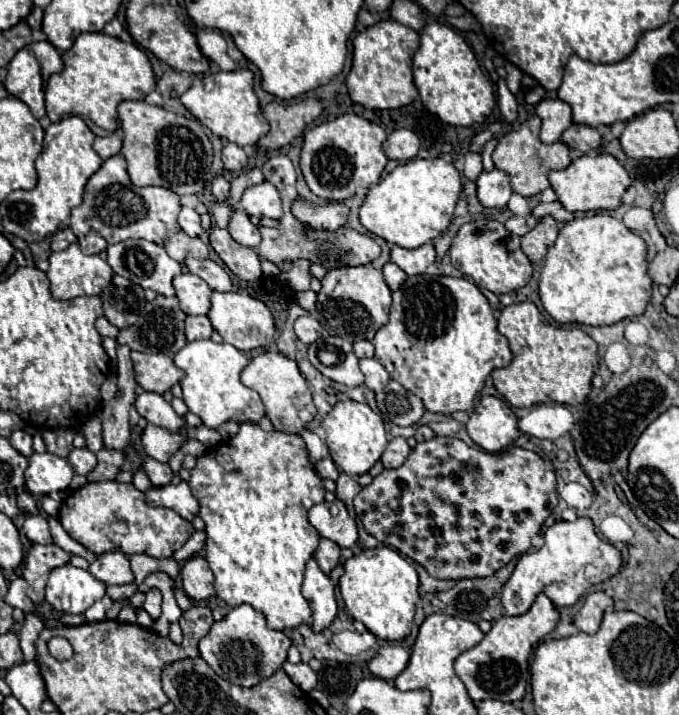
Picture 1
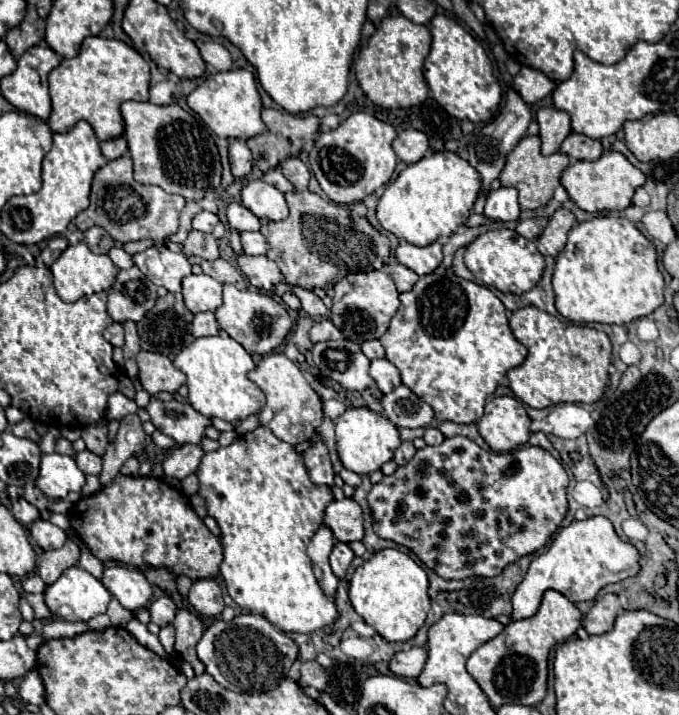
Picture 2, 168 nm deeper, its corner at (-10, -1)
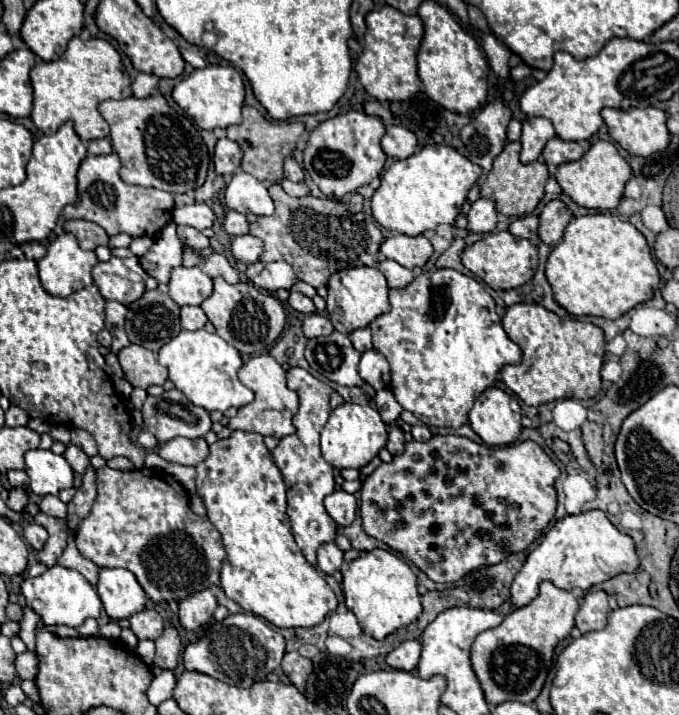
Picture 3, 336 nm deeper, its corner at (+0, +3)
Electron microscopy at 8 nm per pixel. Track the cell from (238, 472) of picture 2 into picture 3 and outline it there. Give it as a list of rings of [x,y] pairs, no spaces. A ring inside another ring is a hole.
[[[234,431],[228,439],[218,439],[210,445],[210,455],[196,465],[196,487],[202,495],[208,519],[222,535],[228,557],[222,565],[222,589],[244,611],[270,621],[274,627],[314,627],[336,609],[336,595],[318,569],[310,565],[296,545],[286,515],[286,485],[266,449],[262,435],[252,431]]]

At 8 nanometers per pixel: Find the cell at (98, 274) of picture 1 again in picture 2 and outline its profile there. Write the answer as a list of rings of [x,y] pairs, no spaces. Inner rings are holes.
[[[78,243],[78,245],[70,245],[50,267],[52,275],[54,275],[54,287],[56,293],[62,301],[78,301],[80,297],[92,295],[92,293],[100,293],[100,291],[108,291],[114,285],[114,277],[118,275],[118,267],[112,263],[112,259],[108,255],[96,255],[92,253],[86,243]]]

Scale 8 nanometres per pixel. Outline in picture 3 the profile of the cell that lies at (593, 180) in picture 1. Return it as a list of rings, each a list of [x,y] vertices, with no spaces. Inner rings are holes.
[[[596,141],[578,161],[570,161],[570,163],[562,163],[556,169],[556,181],[562,187],[562,191],[576,201],[580,207],[586,209],[598,209],[598,211],[608,211],[608,209],[616,209],[620,199],[622,199],[622,191],[624,185],[628,183],[632,171],[626,163],[626,159],[618,153],[618,149],[608,143],[608,141]]]

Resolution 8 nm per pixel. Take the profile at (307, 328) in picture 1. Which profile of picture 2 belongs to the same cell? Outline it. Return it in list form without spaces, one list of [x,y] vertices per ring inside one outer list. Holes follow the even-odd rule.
[[[318,319],[310,329],[310,339],[312,339],[312,343],[330,341],[330,339],[342,339],[342,333],[332,325],[330,319]]]

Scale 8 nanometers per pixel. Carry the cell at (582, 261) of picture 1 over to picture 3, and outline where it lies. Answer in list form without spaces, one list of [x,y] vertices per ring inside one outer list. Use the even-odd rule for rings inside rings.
[[[612,213],[574,217],[562,241],[550,251],[546,277],[554,299],[572,315],[598,315],[618,319],[638,303],[650,301],[660,283],[652,251],[644,235]]]

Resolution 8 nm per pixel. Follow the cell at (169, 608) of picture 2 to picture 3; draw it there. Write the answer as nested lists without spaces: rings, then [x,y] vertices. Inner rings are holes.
[[[144,609],[144,611],[130,617],[130,629],[138,637],[138,641],[144,641],[144,639],[154,641],[154,639],[158,639],[162,635],[164,621],[162,621],[158,611]]]

